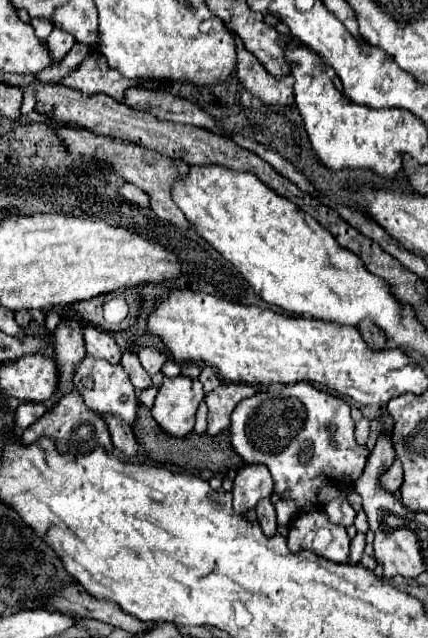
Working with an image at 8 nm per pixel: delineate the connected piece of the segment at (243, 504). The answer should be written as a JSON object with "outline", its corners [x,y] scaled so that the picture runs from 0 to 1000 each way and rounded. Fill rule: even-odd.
{"outline":[[[614,727],[563,734],[544,752],[540,774],[544,774],[544,796],[563,809],[572,809],[586,796],[600,793],[605,784],[633,781],[638,752],[629,737]]]}

